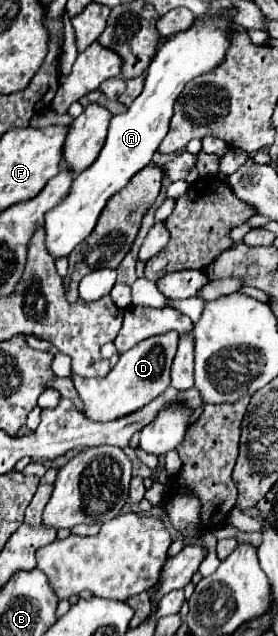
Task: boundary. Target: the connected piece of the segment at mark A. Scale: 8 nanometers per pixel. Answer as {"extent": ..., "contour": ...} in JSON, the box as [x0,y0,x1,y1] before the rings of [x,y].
{"extent":[44,17,230,259],"contour":[[[202,17],[202,19],[196,19],[190,31],[172,35],[158,49],[158,53],[154,55],[148,67],[146,85],[140,97],[134,99],[134,103],[124,115],[112,117],[108,139],[98,159],[86,171],[76,175],[68,195],[44,217],[46,247],[54,259],[68,257],[72,249],[92,233],[106,201],[116,191],[126,187],[132,175],[136,175],[140,169],[150,165],[154,151],[158,149],[160,141],[168,133],[168,123],[172,117],[176,97],[182,93],[188,81],[192,81],[194,77],[206,71],[212,71],[224,61],[224,55],[228,51],[228,35],[230,35],[228,17]]]}

